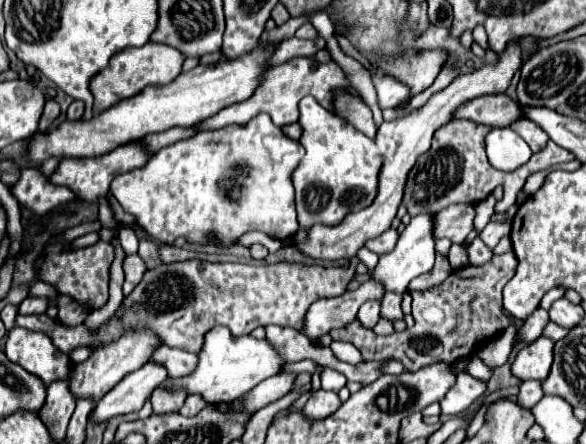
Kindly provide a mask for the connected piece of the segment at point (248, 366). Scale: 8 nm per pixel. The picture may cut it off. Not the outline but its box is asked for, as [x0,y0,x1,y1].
[162,327,286,403]

